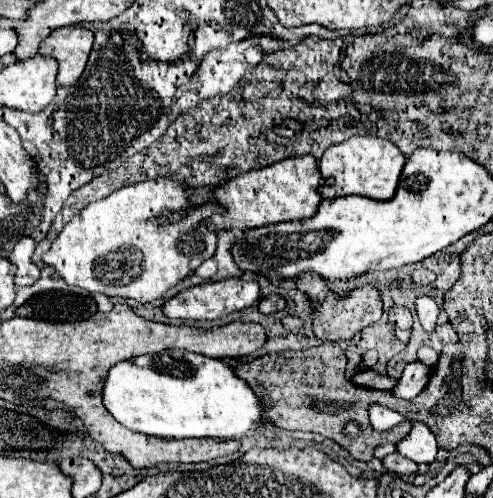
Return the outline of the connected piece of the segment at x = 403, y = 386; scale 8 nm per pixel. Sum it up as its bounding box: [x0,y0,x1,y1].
[391,362,429,400]

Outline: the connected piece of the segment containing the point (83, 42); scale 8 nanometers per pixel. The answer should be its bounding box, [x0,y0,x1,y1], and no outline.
[39,24,93,86]

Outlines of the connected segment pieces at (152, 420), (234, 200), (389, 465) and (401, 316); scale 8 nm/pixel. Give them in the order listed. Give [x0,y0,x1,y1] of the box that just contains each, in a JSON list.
[[103,350,261,438],[211,154,323,230],[383,452,419,474],[389,304,413,330]]

